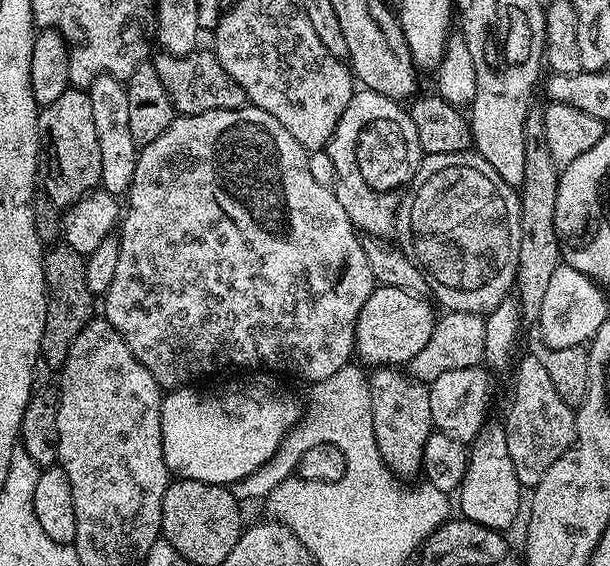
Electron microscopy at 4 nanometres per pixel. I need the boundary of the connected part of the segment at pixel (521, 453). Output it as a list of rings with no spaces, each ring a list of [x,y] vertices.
[[[534,355],[524,356],[518,363],[518,376],[514,379],[514,396],[510,399],[510,412],[507,413],[506,419],[504,418],[508,437],[508,457],[512,457],[512,465],[516,465],[516,477],[523,485],[531,482],[530,471],[547,471],[569,447],[574,445],[575,422],[575,408],[567,405],[560,393],[556,393],[556,388],[552,386],[552,377],[548,377],[545,362],[539,356],[538,359]]]

